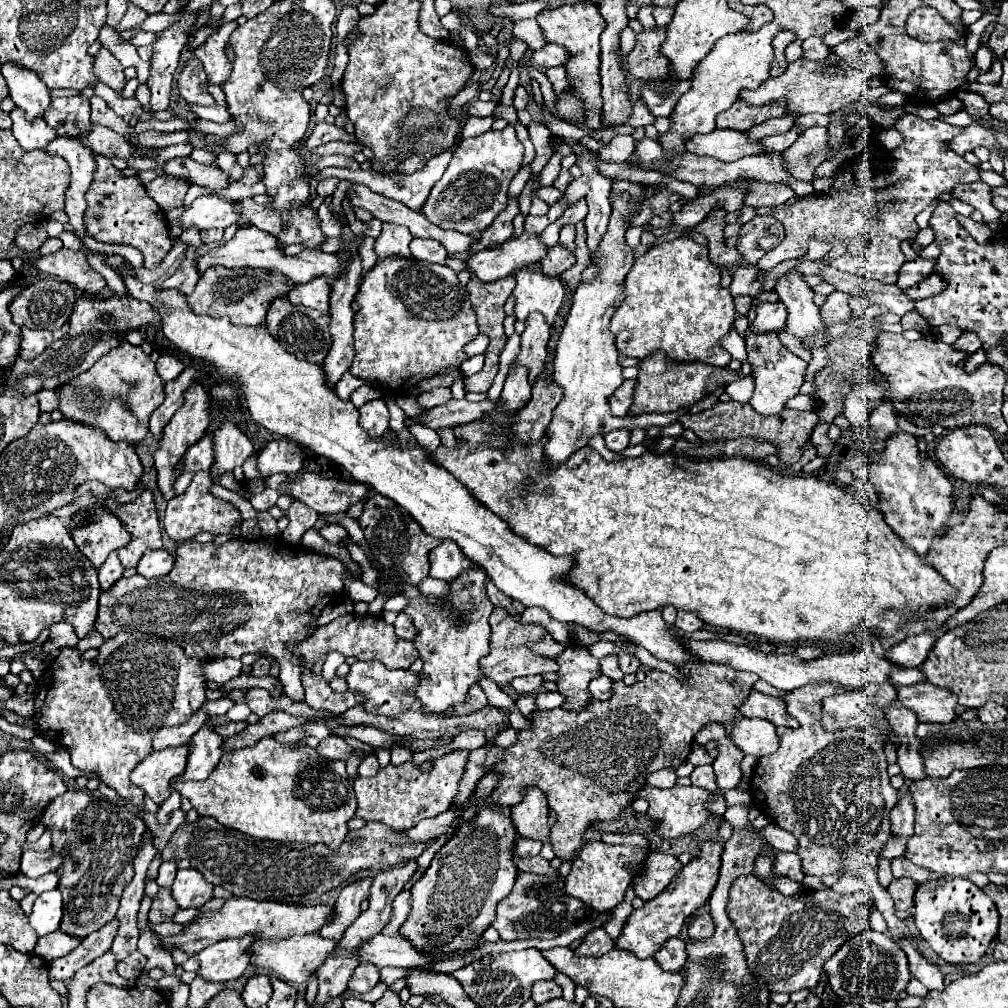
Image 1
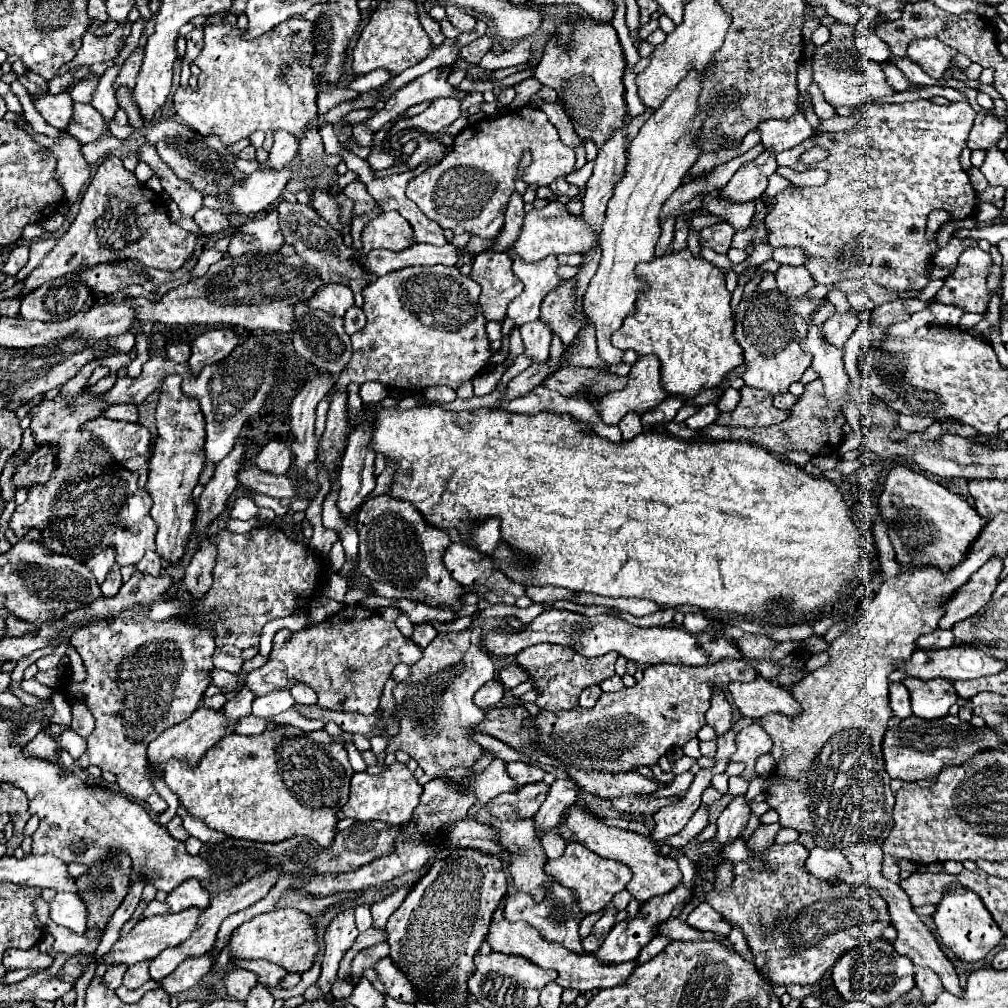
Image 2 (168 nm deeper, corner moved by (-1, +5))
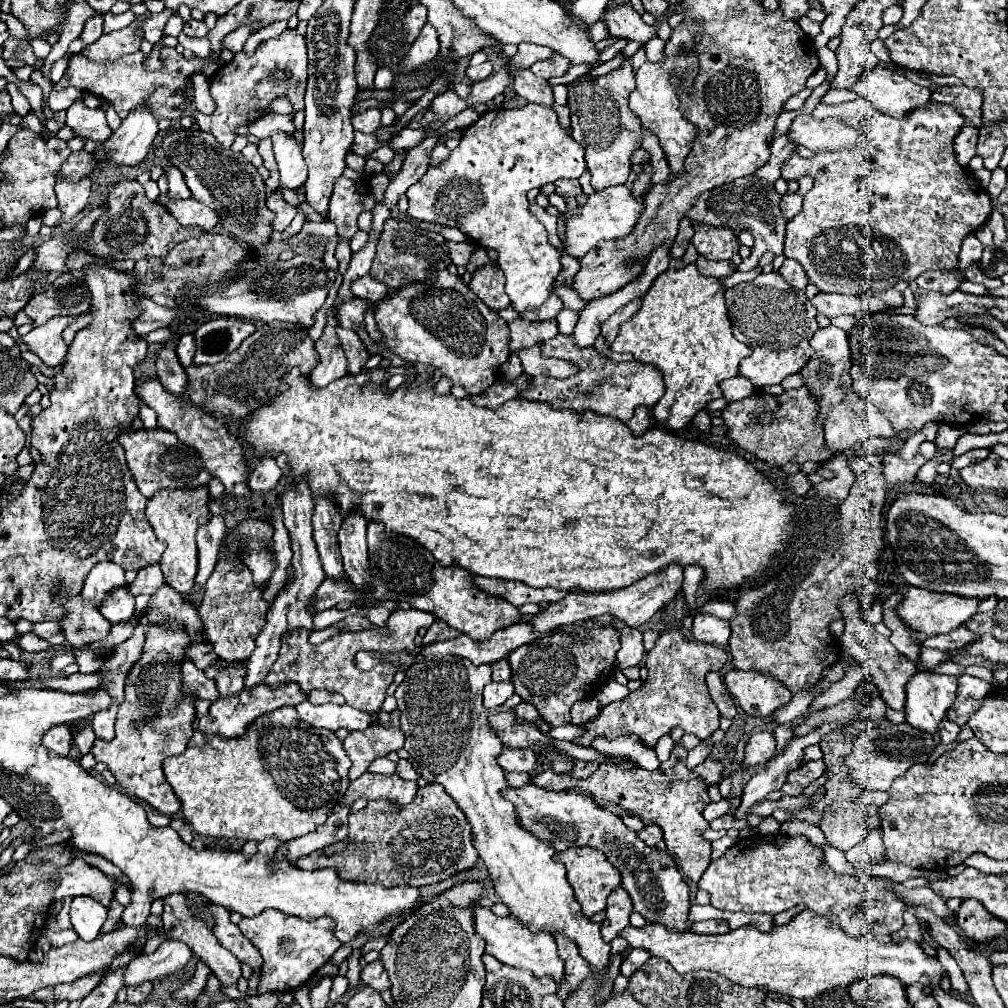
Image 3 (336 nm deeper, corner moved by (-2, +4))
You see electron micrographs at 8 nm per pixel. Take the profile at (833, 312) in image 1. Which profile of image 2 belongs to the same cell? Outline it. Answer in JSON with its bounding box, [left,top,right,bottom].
[821,311,859,349]

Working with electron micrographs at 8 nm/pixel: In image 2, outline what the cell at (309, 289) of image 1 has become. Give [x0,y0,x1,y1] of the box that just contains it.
[311,283,353,317]

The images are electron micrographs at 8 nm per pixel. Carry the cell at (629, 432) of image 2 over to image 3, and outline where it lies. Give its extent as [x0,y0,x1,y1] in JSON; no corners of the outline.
[626,406,650,436]

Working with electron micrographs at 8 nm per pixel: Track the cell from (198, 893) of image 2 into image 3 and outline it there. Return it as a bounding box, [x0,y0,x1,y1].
[143,894,242,986]

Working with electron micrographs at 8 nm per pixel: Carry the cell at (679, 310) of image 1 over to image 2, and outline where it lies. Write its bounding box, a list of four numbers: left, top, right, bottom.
[613,249,743,401]

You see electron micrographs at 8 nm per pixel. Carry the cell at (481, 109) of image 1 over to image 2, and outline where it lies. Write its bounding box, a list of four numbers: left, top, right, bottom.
[365,67,467,131]

